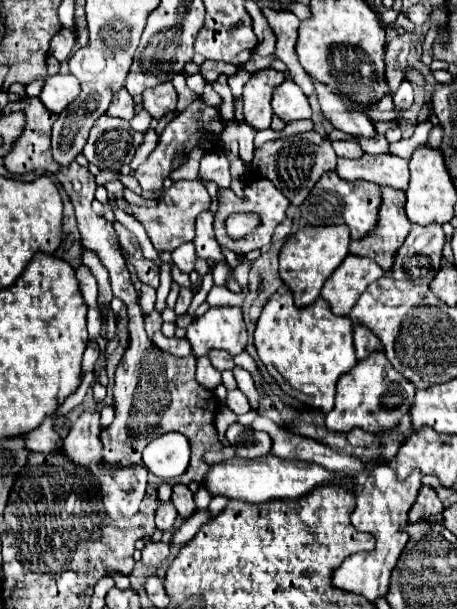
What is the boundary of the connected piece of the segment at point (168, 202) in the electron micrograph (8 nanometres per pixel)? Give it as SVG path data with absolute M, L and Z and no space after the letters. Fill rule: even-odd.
M179 180L179 182L173 182L173 186L167 188L167 192L161 196L159 200L159 206L155 208L143 208L143 206L127 206L127 202L123 198L117 198L115 200L117 206L121 206L125 212L133 214L147 230L153 246L157 252L173 252L177 246L181 246L183 242L189 242L193 240L195 236L195 218L209 208L211 204L211 196L207 192L207 188L203 186L203 182L195 180Z

